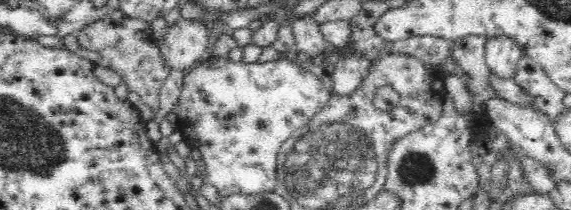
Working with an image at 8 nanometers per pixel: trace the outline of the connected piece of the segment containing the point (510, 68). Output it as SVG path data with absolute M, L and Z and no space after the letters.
M507 37L487 39L486 62L491 68L492 75L499 79L514 79L523 54L523 50L512 39Z

